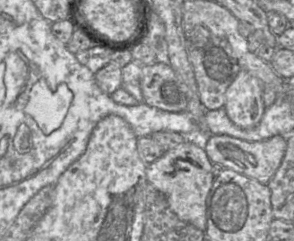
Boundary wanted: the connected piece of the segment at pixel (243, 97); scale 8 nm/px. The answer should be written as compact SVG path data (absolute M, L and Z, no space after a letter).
M241 71L227 88L224 109L237 127L251 129L262 119L266 110L262 98L263 87L258 78Z

